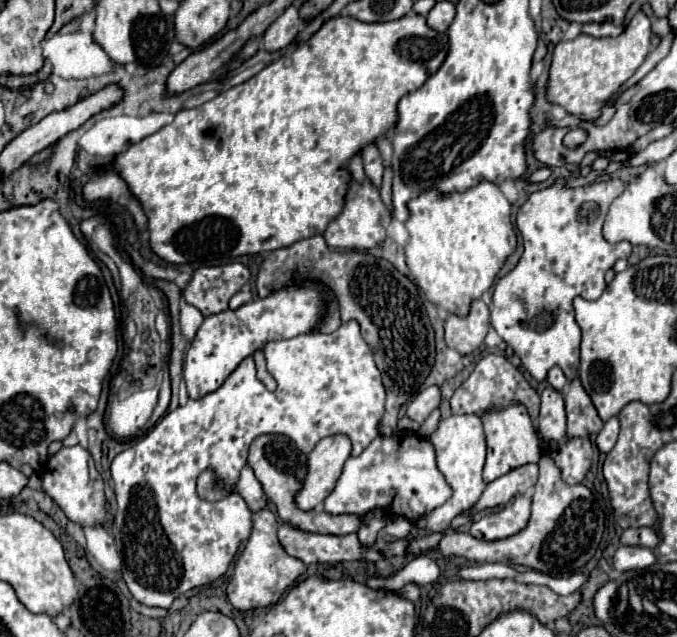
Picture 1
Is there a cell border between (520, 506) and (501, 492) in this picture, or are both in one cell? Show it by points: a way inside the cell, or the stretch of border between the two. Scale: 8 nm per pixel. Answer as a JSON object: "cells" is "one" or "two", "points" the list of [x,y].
{"cells":"two","points":[[482,513],[506,505],[513,497],[519,494],[530,494]]}

